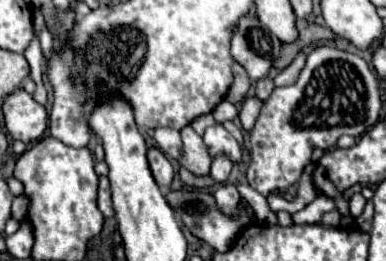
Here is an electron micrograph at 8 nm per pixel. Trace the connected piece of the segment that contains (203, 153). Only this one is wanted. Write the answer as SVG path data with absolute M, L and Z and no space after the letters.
M186 125L180 131L180 135L182 135L182 157L180 157L182 167L192 171L194 175L208 175L212 157L202 137L190 125Z

